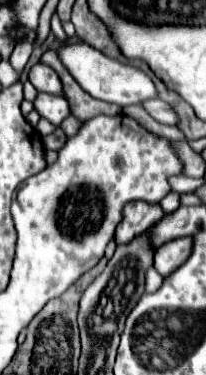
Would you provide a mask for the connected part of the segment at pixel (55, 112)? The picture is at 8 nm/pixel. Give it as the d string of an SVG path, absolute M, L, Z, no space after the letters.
M43 92L37 94L35 110L55 126L59 126L71 114L69 102L63 96L51 96L51 94L43 94Z

